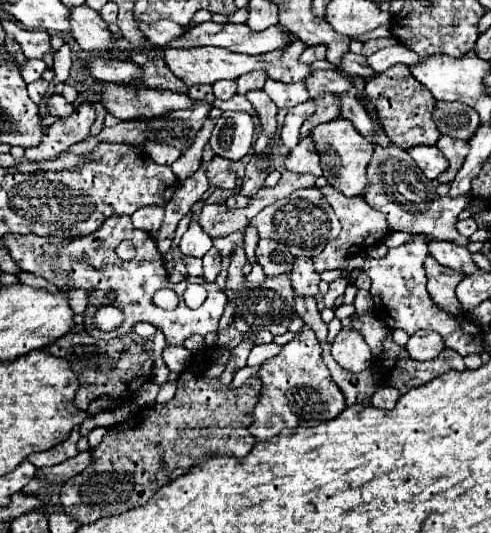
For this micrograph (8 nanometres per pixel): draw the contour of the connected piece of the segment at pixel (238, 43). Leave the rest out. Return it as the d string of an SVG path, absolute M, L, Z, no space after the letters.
M204 22L194 28L188 28L186 40L174 40L170 48L192 48L192 46L220 46L228 48L232 52L242 54L266 54L278 48L286 48L292 42L292 36L278 28L270 26L266 30L254 32L246 24L216 24L216 22Z

